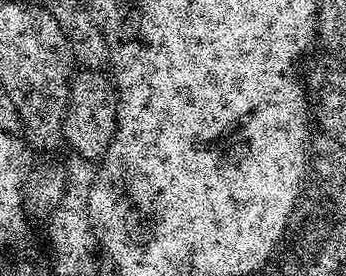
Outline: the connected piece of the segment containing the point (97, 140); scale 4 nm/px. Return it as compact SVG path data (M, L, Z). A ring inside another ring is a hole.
M79 70L71 81L67 113L63 119L63 139L76 156L98 162L109 150L117 130L117 102L112 77L103 70Z

